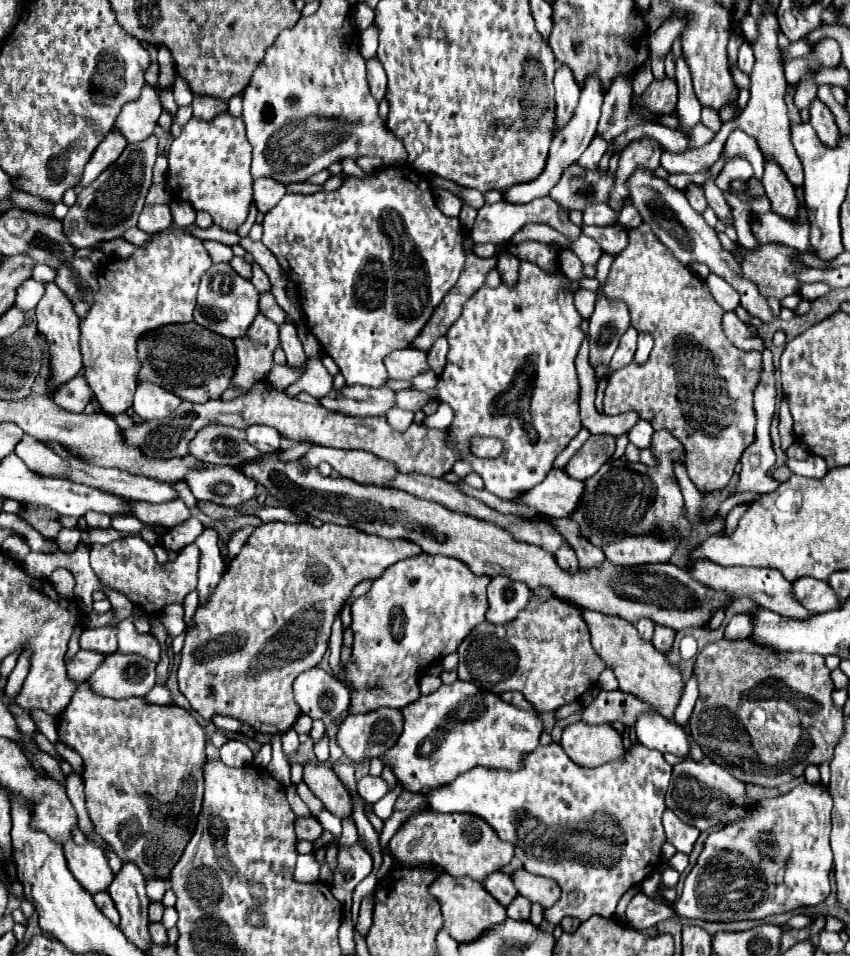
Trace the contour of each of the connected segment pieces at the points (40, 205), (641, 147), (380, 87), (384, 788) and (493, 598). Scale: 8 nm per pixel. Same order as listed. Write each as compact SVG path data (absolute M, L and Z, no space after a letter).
M17 191L17 193L13 193L11 200L13 201L13 204L17 205L18 207L23 209L32 209L34 211L43 212L46 214L51 213L53 209L52 204L38 196L33 196L23 191Z
M649 137L637 139L623 149L623 153L619 157L619 167L617 167L617 173L615 173L615 191L611 191L611 203L609 203L617 213L623 207L623 199L629 197L627 189L623 187L627 175L631 175L631 171L635 171L637 165L651 167L655 171L661 165L659 163L661 153L663 153L663 147Z
M377 57L367 59L367 79L369 79L371 93L375 95L377 101L381 101L387 91L387 75L385 75L385 69Z
M367 775L359 781L357 785L359 795L367 801L367 803L377 803L379 799L383 799L389 793L389 783L383 777L373 777Z
M497 575L487 587L487 597L487 621L493 625L507 625L519 615L519 611L527 607L531 599L531 589L505 575Z

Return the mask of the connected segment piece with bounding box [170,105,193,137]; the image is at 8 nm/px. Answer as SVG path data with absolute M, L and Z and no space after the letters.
M191 105L179 107L171 126L171 135L173 135L173 137L178 137L181 132L181 128L189 121L189 117L192 116L193 109Z

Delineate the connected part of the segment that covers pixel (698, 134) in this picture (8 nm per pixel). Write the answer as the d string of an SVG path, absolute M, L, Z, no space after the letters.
M703 123L695 125L691 131L691 147L703 147L707 143L711 143L715 137L713 131L707 131L707 127Z

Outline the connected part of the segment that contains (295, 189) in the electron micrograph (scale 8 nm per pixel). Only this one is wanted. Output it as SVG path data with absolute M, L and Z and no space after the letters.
M294 183L286 186L287 193L302 193L313 194L319 191L323 191L322 185L310 184L310 183Z

